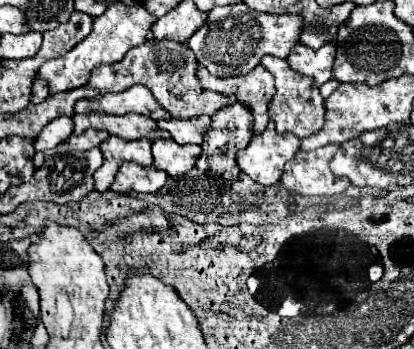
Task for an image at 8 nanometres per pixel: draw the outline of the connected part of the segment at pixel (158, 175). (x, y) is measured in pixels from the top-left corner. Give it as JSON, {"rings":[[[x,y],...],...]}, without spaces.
{"rings":[[[124,162],[116,174],[116,180],[112,182],[110,190],[118,192],[118,194],[126,194],[130,190],[134,192],[156,192],[166,184],[166,174],[162,170],[158,170],[156,166],[150,168],[142,168],[140,164],[132,164],[132,162]]]}

